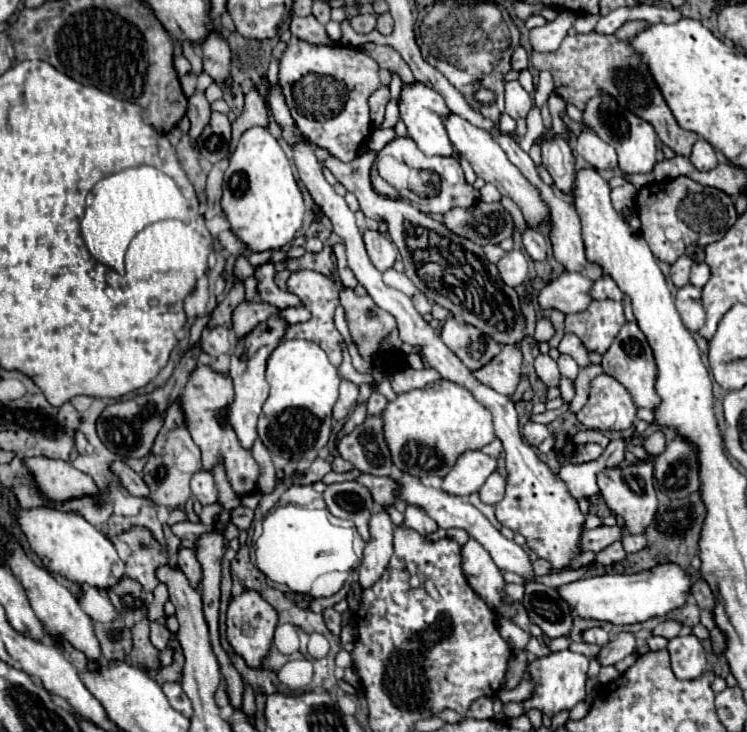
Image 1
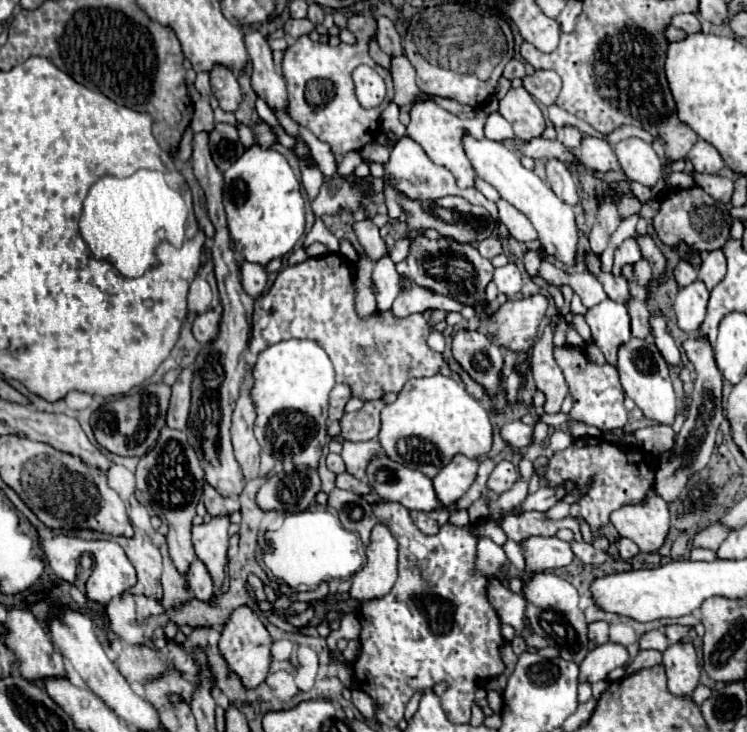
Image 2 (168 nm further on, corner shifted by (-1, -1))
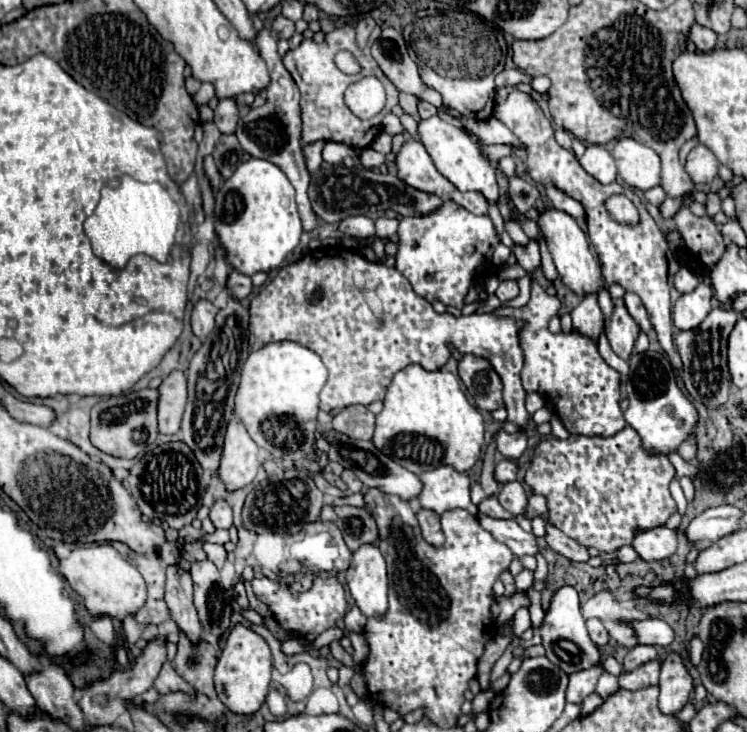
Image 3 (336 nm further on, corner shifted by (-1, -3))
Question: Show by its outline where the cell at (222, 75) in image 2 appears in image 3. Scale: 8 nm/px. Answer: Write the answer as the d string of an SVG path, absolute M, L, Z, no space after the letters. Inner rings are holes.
M220 99L218 107L214 109L214 123L220 133L234 133L238 123L238 107L232 99Z

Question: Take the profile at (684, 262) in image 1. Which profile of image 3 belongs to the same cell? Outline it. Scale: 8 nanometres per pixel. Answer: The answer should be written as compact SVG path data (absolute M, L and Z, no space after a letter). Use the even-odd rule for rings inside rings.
M682 267L673 279L673 285L678 289L678 293L690 293L698 287L700 280L696 274Z

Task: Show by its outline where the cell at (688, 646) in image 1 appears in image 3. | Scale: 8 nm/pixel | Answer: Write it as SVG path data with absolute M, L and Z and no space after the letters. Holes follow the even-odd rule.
M670 653L666 657L666 661L662 663L658 687L660 687L660 697L658 697L660 711L664 715L676 715L678 711L682 711L694 687L692 687L692 677L682 665L680 655Z

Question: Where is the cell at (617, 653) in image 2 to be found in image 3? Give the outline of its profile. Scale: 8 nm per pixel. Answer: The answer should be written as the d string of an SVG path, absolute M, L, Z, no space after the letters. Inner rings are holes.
M602 663L594 665L592 669L578 671L578 673L570 675L570 683L566 689L566 701L568 703L582 703L588 695L592 695L600 673L602 673Z

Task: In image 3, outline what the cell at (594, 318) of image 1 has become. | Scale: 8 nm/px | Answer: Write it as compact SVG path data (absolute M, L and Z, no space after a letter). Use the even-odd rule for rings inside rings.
M618 303L610 321L606 323L606 337L608 337L614 353L622 359L628 359L632 353L632 347L638 339L638 333L640 333L640 327L630 317L628 309L622 303Z

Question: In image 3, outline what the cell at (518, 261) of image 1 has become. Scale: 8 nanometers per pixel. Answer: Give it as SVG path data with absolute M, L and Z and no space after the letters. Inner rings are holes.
M512 279L502 281L502 283L498 285L498 289L496 289L496 297L498 297L502 303L506 303L506 301L514 299L516 295L518 295L518 283L516 283L516 281L512 281Z

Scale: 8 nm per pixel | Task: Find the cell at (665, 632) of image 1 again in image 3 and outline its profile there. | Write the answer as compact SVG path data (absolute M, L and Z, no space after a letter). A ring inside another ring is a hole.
M636 645L636 647L630 649L628 655L624 657L622 669L624 669L626 673L630 673L630 671L634 671L636 667L640 667L640 665L656 659L656 655L658 655L658 653L656 653L656 649L654 649L652 645Z

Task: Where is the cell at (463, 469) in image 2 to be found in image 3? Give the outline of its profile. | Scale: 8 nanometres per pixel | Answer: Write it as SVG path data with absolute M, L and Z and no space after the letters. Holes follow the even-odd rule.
M444 465L434 471L420 473L422 491L418 495L420 507L430 509L438 515L450 509L466 509L472 515L478 513L478 507L470 501L470 481L466 473Z

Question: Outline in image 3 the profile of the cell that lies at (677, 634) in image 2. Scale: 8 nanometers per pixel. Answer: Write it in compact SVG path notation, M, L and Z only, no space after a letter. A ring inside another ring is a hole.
M648 617L642 621L630 621L628 625L634 629L634 633L638 637L638 645L668 647L674 639L674 631L670 629L670 625L660 619L654 619L654 617Z

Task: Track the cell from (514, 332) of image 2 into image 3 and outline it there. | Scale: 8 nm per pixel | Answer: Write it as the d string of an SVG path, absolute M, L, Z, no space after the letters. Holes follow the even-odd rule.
M322 247L306 253L298 263L284 265L278 271L278 275L268 285L264 285L258 295L252 297L248 347L250 351L256 351L268 343L294 341L320 355L322 363L328 369L328 381L320 393L320 409L332 411L356 403L370 405L372 401L382 401L388 383L392 381L392 375L410 363L418 363L428 371L442 369L450 359L448 345L454 345L462 355L470 353L490 361L490 365L500 375L504 385L502 399L508 411L506 421L516 423L524 431L530 421L530 413L524 407L526 391L520 383L520 369L524 365L524 355L520 351L520 341L518 341L520 327L522 327L520 321L508 317L496 317L492 313L484 313L484 315L472 313L460 317L454 317L450 313L436 313L432 303L416 295L408 279L402 273L398 273L394 267L386 267L384 263L372 263L362 255L344 247L342 247L342 255L330 247Z

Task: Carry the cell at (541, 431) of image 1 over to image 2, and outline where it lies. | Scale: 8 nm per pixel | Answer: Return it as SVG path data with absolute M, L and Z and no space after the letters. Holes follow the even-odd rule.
M512 421L512 423L504 425L502 437L504 437L504 441L508 441L508 445L518 447L518 449L524 449L534 439L534 427L532 425L526 425L522 421Z

